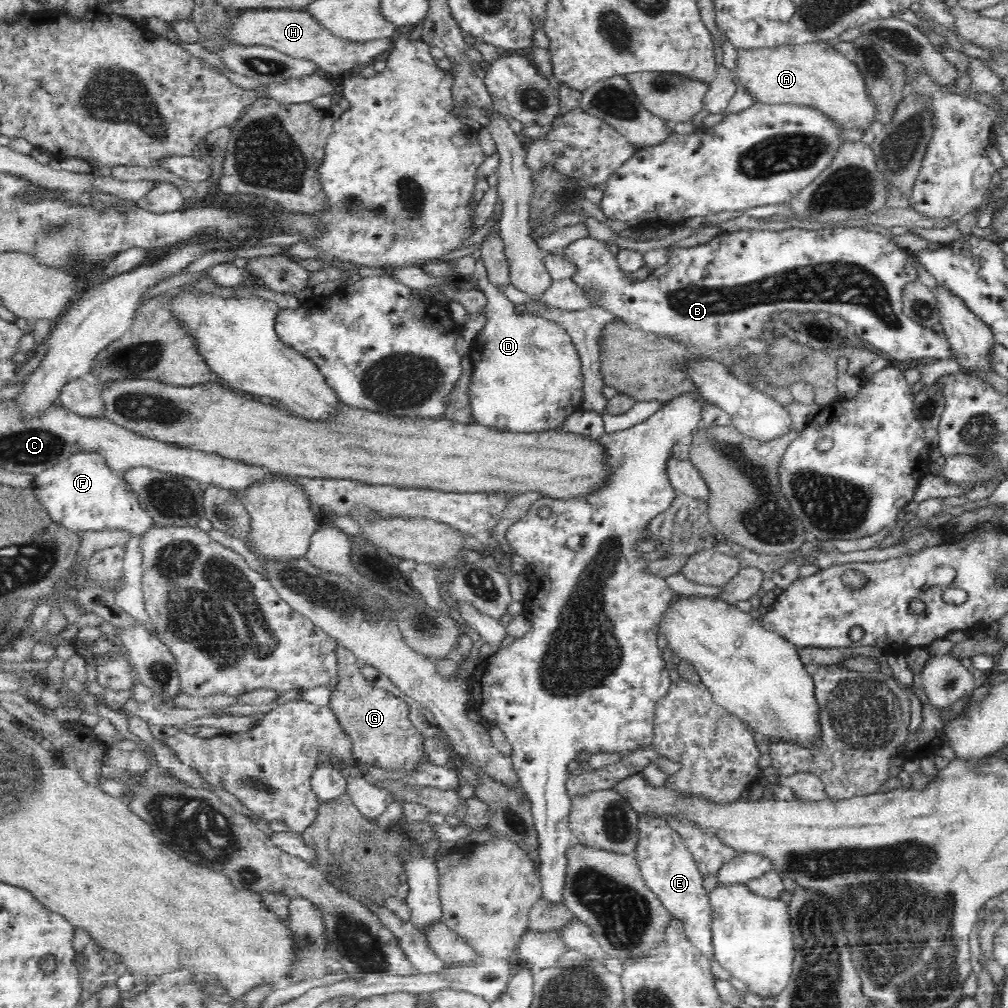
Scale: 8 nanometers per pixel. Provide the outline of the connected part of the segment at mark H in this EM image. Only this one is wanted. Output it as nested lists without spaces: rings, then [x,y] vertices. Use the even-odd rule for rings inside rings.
[[[246,9],[234,16],[234,26],[228,39],[246,46],[270,47],[296,58],[308,59],[320,65],[325,72],[341,75],[348,70],[354,73],[370,60],[385,58],[394,49],[396,37],[350,41],[334,35],[306,10]]]

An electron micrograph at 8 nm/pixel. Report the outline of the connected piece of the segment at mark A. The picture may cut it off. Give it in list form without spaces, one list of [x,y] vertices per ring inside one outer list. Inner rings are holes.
[[[826,41],[735,49],[735,73],[755,102],[806,103],[828,113],[844,128],[862,128],[865,131],[868,126],[874,126],[875,110],[866,94],[860,71],[843,54],[827,46]]]

